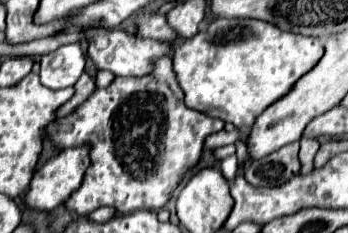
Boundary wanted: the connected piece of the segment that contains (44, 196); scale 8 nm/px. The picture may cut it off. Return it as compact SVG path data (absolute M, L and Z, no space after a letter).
M69 148L47 160L33 176L23 204L31 210L49 212L65 202L65 198L81 186L89 166L87 148Z

